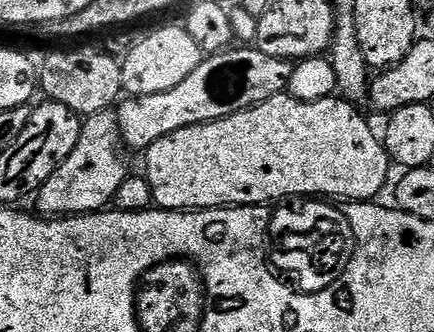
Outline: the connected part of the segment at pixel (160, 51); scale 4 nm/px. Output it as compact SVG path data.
M168 25L165 29L156 29L149 37L144 37L125 57L122 57L123 92L133 97L168 93L170 87L178 87L194 67L198 67L202 54L198 43L190 39L187 28Z

